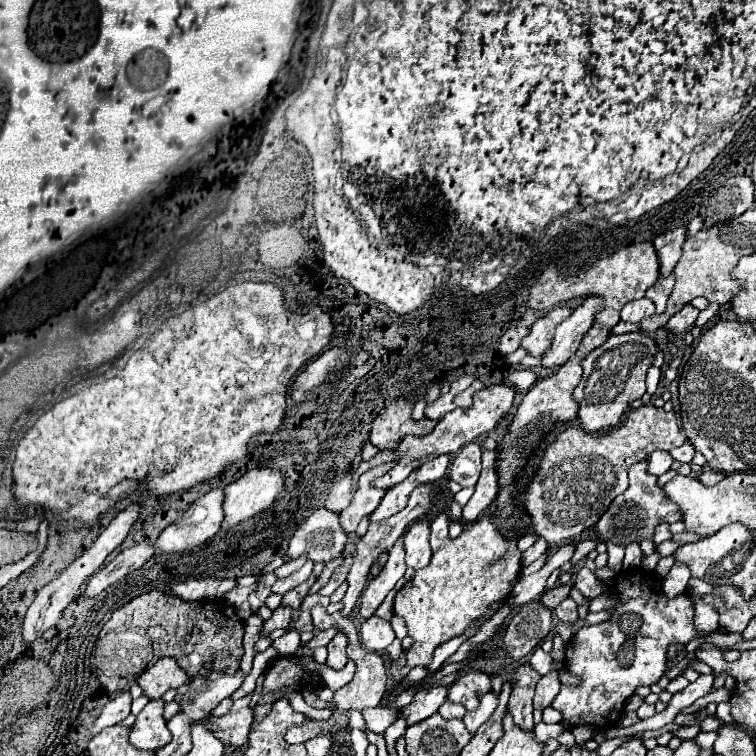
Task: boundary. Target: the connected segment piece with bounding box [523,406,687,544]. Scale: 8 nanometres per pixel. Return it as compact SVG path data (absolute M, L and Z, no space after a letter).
M641 406L637 410L629 410L625 420L605 434L587 434L585 430L575 426L565 428L557 434L555 442L547 446L537 476L523 492L523 502L527 512L531 514L535 532L551 544L561 544L563 540L579 536L583 530L595 526L599 516L603 516L603 512L609 508L611 500L627 488L627 472L631 464L645 460L653 450L671 450L675 446L681 446L685 440L687 436L681 432L675 412L665 412L663 408L655 406Z

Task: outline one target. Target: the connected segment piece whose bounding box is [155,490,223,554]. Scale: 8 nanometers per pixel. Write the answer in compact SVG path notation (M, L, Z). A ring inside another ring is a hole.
M211 490L209 494L195 500L189 510L171 526L167 526L157 542L157 554L185 552L211 540L223 522L223 490Z

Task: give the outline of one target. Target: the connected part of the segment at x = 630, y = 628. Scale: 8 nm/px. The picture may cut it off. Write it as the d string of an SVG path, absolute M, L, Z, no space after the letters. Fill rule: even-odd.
M639 568L631 572L627 570L619 572L615 582L617 582L617 592L619 592L619 604L615 606L615 614L607 622L579 628L579 632L567 642L565 666L581 682L577 686L561 684L561 690L551 706L561 712L563 716L561 724L569 730L573 730L575 726L583 726L583 724L595 726L599 730L609 730L617 726L627 698L631 698L639 686L653 686L665 674L665 654L667 654L669 644L673 642L687 644L691 638L699 636L693 626L693 602L689 594L681 594L673 600L667 598L659 588L655 588L655 580Z

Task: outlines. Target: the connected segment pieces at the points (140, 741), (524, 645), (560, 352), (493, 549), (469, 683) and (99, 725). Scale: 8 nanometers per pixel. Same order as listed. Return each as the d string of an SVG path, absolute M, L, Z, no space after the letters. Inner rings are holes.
M151 700L137 716L131 728L131 744L143 751L157 752L169 742L169 732L165 728L163 708L165 700ZM149 740L149 742L147 742Z
M533 600L519 608L519 612L511 618L503 646L511 658L523 658L533 652L551 632L553 612L545 608L539 600Z
M587 296L581 302L581 306L567 320L563 320L559 324L559 328L555 330L553 344L545 352L543 362L541 362L545 368L561 366L561 364L565 364L565 360L569 360L577 352L583 336L587 334L587 330L595 322L599 308L603 308L603 298L601 296Z
M445 512L431 522L431 564L417 570L409 584L395 596L393 612L405 620L409 636L415 640L407 650L407 666L403 670L391 666L395 684L399 684L411 668L429 666L431 654L439 644L461 636L473 620L489 616L489 604L507 596L511 592L511 580L519 574L521 552L517 550L517 542L505 540L491 522L491 516L481 516L455 540L447 536L449 522Z
M467 672L461 674L447 694L449 702L459 702L467 710L475 710L479 706L479 696L491 690L491 678L483 672Z
M121 692L117 698L113 698L111 702L107 702L101 710L101 714L95 718L95 722L89 728L89 736L99 734L103 728L119 724L121 720L125 720L129 716L131 710L131 696L129 692Z

